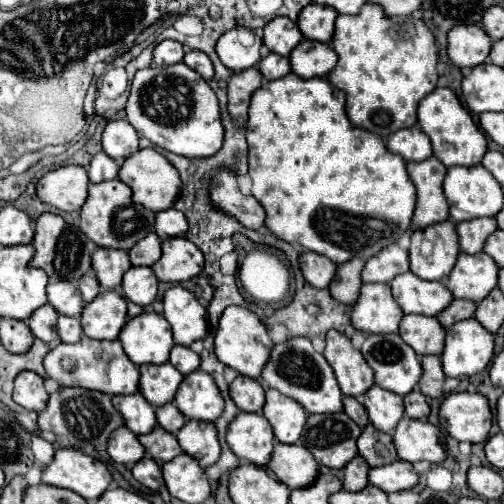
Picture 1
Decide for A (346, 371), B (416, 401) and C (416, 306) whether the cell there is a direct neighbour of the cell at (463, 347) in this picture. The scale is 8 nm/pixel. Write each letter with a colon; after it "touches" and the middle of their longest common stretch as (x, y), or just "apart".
A: apart
B: apart
C: apart

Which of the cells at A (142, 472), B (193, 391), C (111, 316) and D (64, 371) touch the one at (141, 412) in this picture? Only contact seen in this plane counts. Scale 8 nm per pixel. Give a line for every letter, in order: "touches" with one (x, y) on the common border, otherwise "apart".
A: apart
B: apart
C: apart
D: touches (124, 394)

